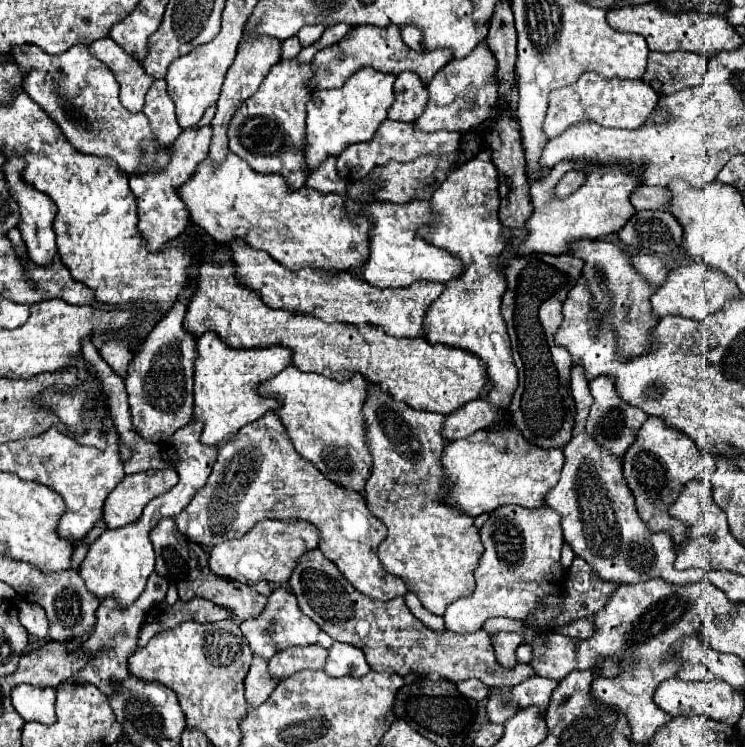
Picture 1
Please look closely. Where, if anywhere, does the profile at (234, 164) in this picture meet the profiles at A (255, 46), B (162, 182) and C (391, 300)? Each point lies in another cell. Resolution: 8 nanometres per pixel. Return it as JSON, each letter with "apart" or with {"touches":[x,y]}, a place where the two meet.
{"A":{"touches":[220,163]},"B":{"touches":[183,184]},"C":{"touches":[281,263]}}

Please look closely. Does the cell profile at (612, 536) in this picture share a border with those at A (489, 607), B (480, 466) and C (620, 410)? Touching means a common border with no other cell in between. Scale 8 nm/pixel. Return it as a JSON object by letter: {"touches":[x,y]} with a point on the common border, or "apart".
{"A":{"touches":[560,519]},"B":{"touches":[558,475]},"C":{"touches":[590,433]}}

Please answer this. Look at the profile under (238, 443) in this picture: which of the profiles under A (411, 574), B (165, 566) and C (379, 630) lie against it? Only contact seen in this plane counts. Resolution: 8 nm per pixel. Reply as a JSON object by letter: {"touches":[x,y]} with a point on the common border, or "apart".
{"A":{"touches":[382,543]},"B":{"touches":[186,537]},"C":{"touches":[351,583]}}

